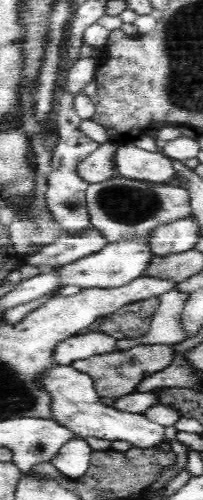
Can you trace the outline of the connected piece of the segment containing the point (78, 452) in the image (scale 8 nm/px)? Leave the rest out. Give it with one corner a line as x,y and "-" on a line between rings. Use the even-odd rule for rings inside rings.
84,438
71,439
57,449
48,459
60,473
68,477
80,477
86,473
90,464
92,448

